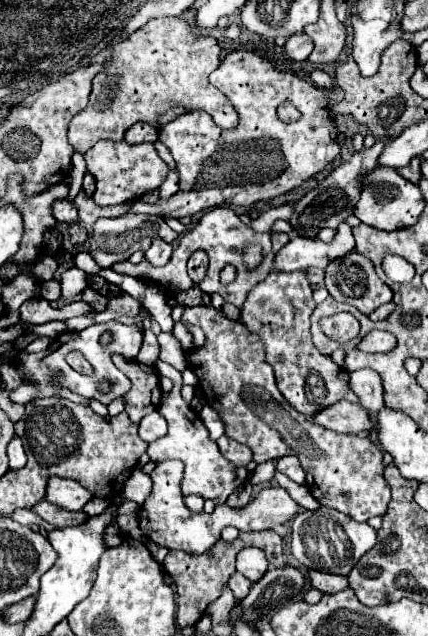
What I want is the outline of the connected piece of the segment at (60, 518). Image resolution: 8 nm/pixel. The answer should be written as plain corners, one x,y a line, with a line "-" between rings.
46,499
38,501
38,503
32,507
32,511
34,511
40,519
44,519
46,523
50,523
50,525
54,525
54,527
80,525
80,523
84,523
84,517
86,517
86,513
82,513
82,511
66,511
66,509
62,509
62,507
56,507
56,505
48,503

